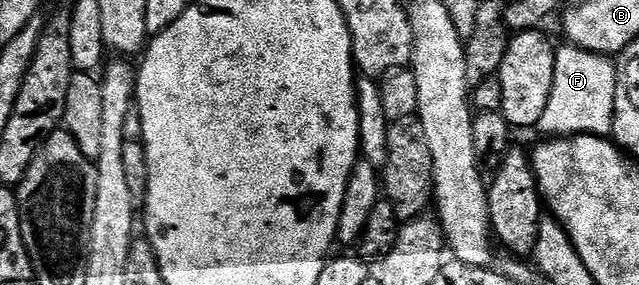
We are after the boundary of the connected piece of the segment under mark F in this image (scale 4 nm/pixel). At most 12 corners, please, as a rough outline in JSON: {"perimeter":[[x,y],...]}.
{"perimeter":[[556,48],[548,138],[612,131],[616,65]]}

